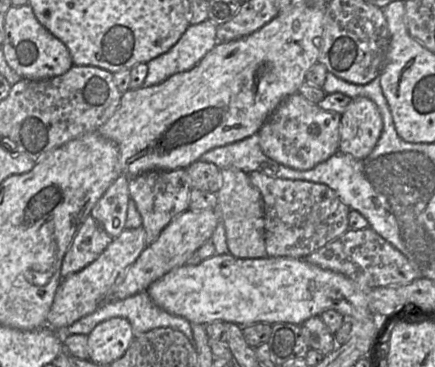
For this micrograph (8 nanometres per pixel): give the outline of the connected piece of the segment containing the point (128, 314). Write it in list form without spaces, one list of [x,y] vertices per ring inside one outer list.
[[[140,292],[138,294],[121,300],[107,301],[104,305],[102,305],[93,313],[82,317],[81,319],[77,320],[76,322],[65,328],[59,329],[57,335],[88,335],[94,329],[94,327],[102,321],[118,317],[126,318],[127,320],[129,320],[132,325],[134,335],[147,332],[155,328],[171,327],[184,333],[188,340],[194,345],[192,323],[182,316],[171,314],[157,306],[152,301],[147,292]]]

